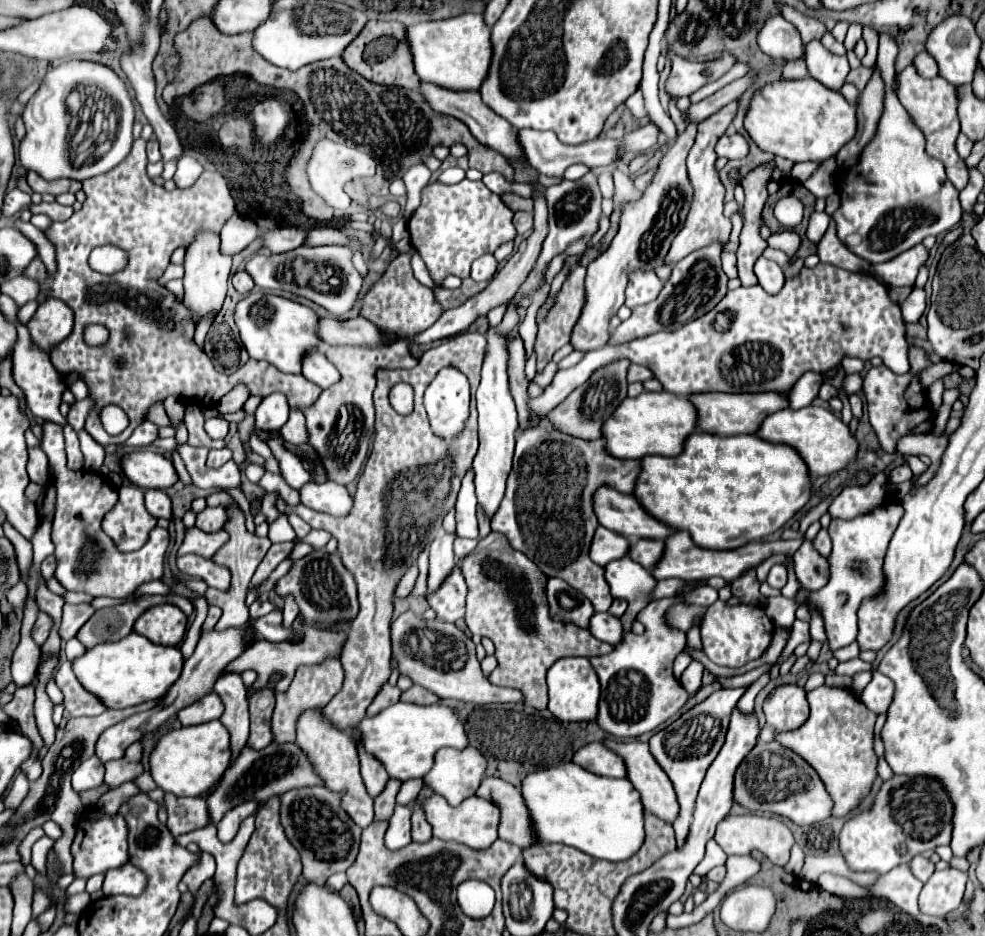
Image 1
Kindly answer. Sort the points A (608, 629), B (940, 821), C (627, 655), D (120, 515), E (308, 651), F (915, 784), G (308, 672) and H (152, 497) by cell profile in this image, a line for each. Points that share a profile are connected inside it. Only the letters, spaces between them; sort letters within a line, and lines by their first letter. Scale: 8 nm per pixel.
A
B F
C
D
E
G
H

